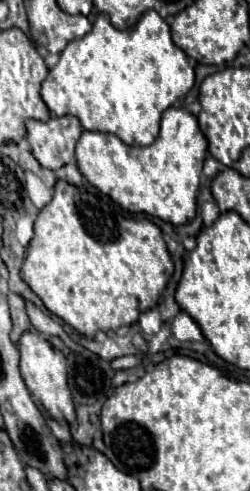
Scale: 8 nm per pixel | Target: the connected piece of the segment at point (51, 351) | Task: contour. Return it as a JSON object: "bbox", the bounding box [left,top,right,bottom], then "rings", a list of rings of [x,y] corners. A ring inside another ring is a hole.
{"bbox":[18,331,74,419],"rings":[[[24,331],[20,341],[18,341],[18,351],[20,351],[20,373],[24,383],[28,385],[28,391],[32,397],[54,417],[54,419],[74,419],[74,403],[72,395],[68,393],[68,383],[66,383],[66,359],[62,351],[50,345],[48,339],[44,339],[36,331]]]}

